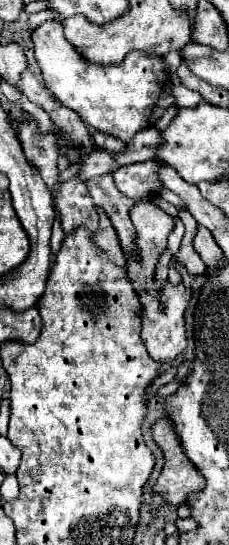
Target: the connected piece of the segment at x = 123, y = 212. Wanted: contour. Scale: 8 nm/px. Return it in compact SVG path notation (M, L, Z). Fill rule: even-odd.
M112 174L96 176L86 182L88 192L96 206L100 206L112 220L112 226L118 232L120 244L124 252L132 252L132 244L136 244L136 230L132 228L132 220L128 216L128 210L134 206L132 200L128 200L124 194L118 192Z

